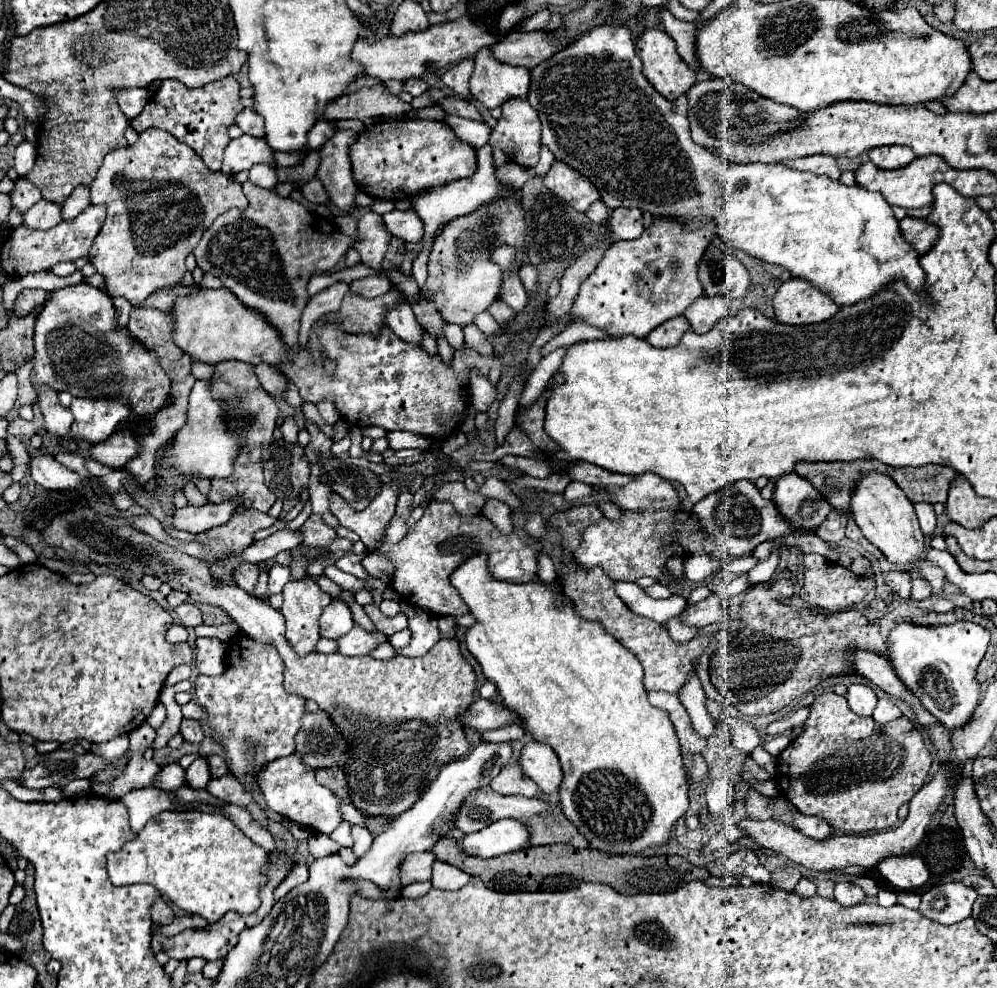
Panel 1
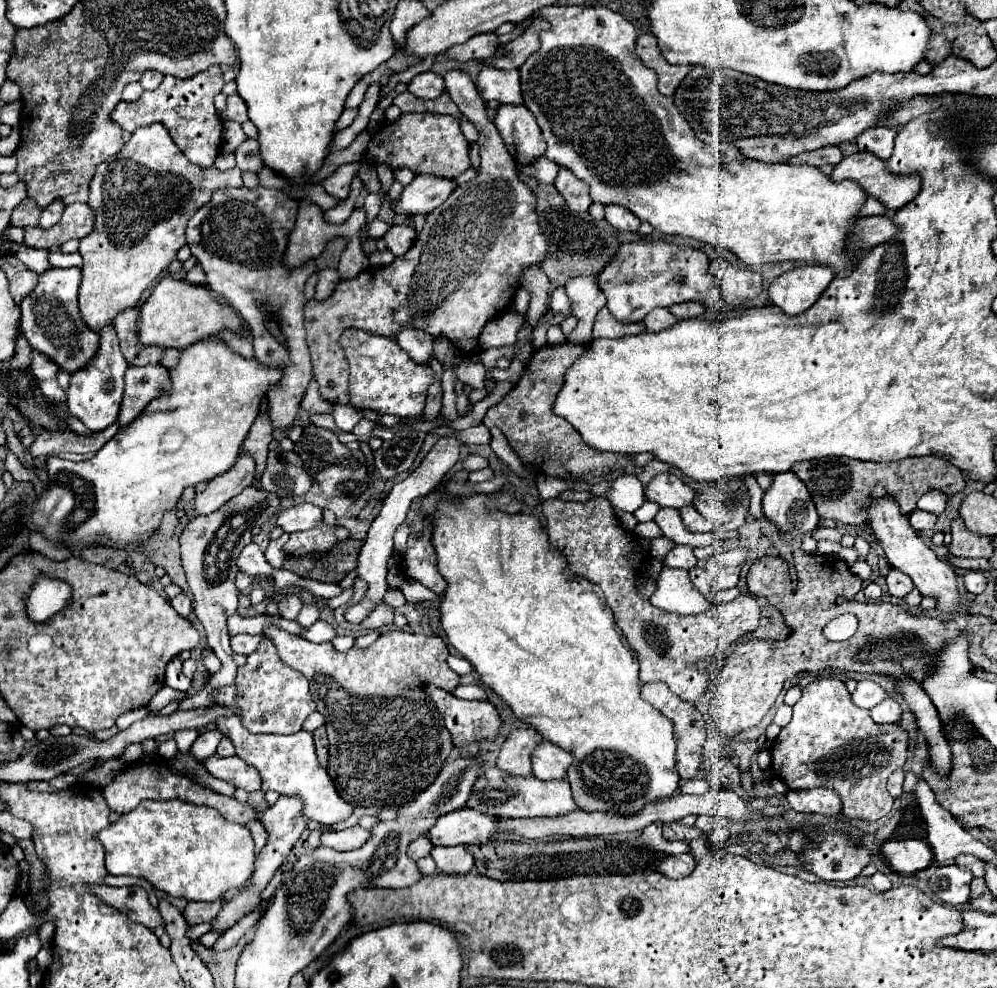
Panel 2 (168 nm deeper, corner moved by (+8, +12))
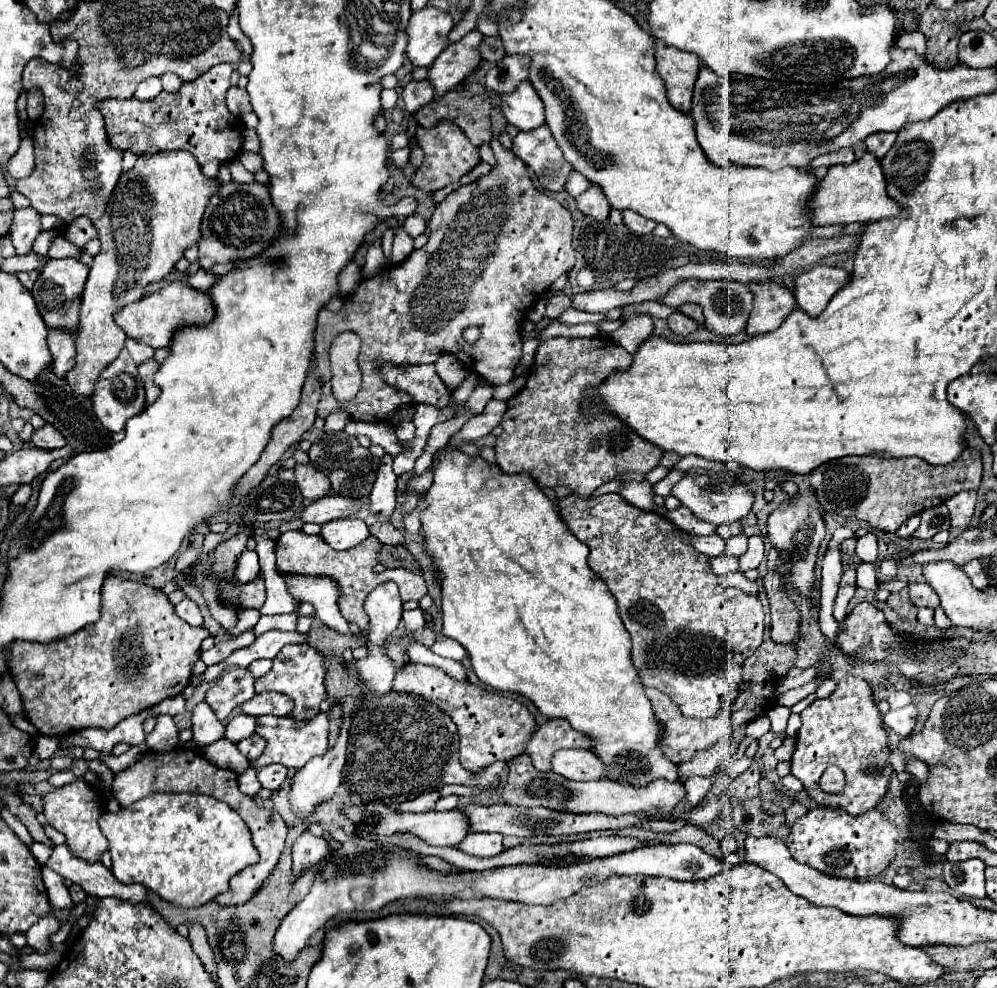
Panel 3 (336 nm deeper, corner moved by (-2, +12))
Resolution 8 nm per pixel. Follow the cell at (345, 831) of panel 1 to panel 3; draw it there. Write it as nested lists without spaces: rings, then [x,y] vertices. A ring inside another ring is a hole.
[[[435,790],[433,794],[423,794],[419,798],[413,798],[413,800],[407,800],[405,804],[399,806],[401,812],[427,812],[431,808],[435,808],[437,800],[441,798],[441,792]]]

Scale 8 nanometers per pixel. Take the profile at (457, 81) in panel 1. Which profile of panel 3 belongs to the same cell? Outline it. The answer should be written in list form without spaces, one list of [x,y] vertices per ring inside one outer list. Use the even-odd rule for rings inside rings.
[[[491,140],[491,148],[497,156],[497,166],[477,182],[453,190],[435,208],[435,214],[429,220],[429,242],[423,248],[413,250],[403,262],[391,266],[387,276],[383,270],[375,278],[363,280],[357,292],[345,300],[341,312],[331,314],[329,310],[321,310],[315,332],[315,372],[321,380],[321,402],[317,410],[319,418],[327,418],[331,412],[343,410],[353,420],[389,422],[395,410],[411,406],[413,398],[399,388],[389,386],[381,376],[379,368],[383,364],[433,364],[441,354],[455,354],[471,372],[489,380],[493,386],[511,382],[521,358],[519,328],[527,318],[527,310],[535,304],[537,296],[543,296],[543,290],[547,290],[575,264],[575,250],[571,246],[573,218],[571,212],[555,198],[533,186],[525,164],[513,152],[505,150],[499,140]],[[473,324],[481,328],[481,338],[475,344],[469,344],[461,334],[463,328]],[[341,332],[355,332],[363,342],[363,388],[357,398],[349,402],[337,402],[329,384],[329,344]]]

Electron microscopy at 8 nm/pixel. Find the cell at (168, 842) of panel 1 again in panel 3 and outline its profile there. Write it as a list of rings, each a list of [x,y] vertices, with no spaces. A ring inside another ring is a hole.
[[[155,792],[155,794],[149,794],[149,798],[143,798],[127,808],[121,808],[119,812],[103,812],[101,818],[99,818],[99,826],[103,830],[103,834],[107,836],[109,840],[109,852],[111,852],[111,860],[113,860],[113,866],[111,866],[111,872],[113,876],[123,882],[123,884],[131,884],[131,882],[137,882],[137,884],[143,884],[145,888],[157,892],[165,902],[171,902],[173,906],[181,906],[181,908],[195,908],[195,906],[203,906],[207,902],[211,902],[217,894],[225,892],[229,888],[229,878],[235,876],[237,872],[241,872],[243,868],[259,862],[259,852],[255,850],[255,846],[251,844],[251,834],[249,834],[249,828],[245,824],[245,820],[225,802],[213,798],[213,796],[197,796],[197,794],[169,794],[169,792]]]

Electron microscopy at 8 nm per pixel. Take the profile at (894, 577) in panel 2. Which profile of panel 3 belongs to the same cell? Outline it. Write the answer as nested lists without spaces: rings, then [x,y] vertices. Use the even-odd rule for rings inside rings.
[[[909,584],[909,596],[915,606],[927,606],[931,610],[939,608],[939,596],[927,584]]]

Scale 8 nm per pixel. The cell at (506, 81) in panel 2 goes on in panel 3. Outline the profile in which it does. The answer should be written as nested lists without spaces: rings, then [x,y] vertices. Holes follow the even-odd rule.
[[[529,80],[521,82],[511,94],[501,94],[501,108],[509,124],[517,130],[535,130],[545,124],[543,102],[539,102]]]

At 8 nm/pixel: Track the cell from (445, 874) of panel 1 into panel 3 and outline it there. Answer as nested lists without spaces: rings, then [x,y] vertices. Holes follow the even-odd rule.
[[[467,834],[463,842],[459,844],[459,850],[479,856],[479,858],[489,858],[497,856],[503,852],[503,834]]]

